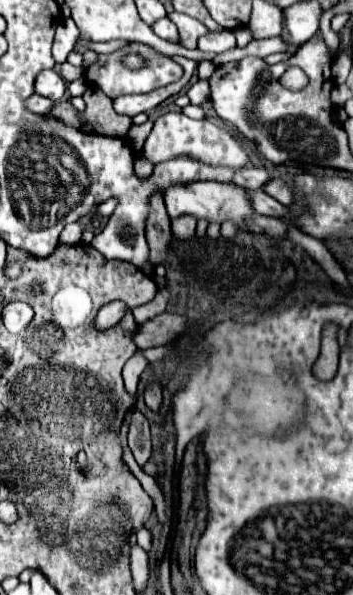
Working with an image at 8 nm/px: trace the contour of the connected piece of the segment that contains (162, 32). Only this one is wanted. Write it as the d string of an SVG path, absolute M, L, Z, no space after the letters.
M167 16L161 18L161 20L157 20L151 28L153 28L153 32L155 32L159 38L169 40L169 42L177 42L177 28L175 28L175 24L173 24Z

